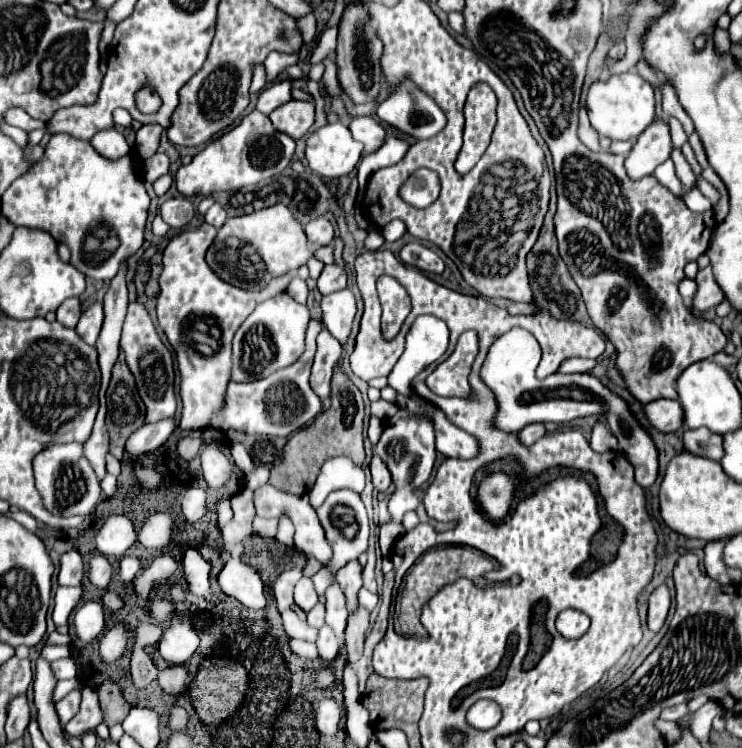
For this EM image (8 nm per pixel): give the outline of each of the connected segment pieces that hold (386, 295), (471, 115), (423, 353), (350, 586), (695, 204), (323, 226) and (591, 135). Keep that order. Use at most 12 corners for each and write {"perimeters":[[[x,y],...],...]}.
{"perimeters":[[[393,277],[377,281],[381,327],[393,339],[411,311],[407,291]],[[473,85],[465,103],[457,173],[469,173],[495,127],[497,99]],[[417,317],[407,347],[389,373],[389,387],[411,395],[411,379],[447,351],[449,329]],[[347,563],[337,581],[347,599],[349,615],[357,609],[361,589],[361,565]],[[697,189],[685,193],[683,201],[691,211],[711,211]],[[325,217],[305,225],[313,249],[333,241],[333,227]],[[585,105],[579,111],[579,139],[599,151],[599,133],[589,125]]]}

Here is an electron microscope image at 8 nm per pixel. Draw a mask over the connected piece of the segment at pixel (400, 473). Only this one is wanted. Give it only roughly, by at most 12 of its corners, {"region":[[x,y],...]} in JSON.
{"region":[[407,409],[391,417],[375,453],[391,471],[393,523],[417,509],[431,477],[433,423]]}

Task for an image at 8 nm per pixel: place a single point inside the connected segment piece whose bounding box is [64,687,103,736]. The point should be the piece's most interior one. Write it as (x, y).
(89, 716)

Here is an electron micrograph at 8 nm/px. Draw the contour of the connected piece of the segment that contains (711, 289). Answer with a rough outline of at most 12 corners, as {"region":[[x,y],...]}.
{"region":[[711,267],[697,273],[693,305],[699,311],[725,299]]}

